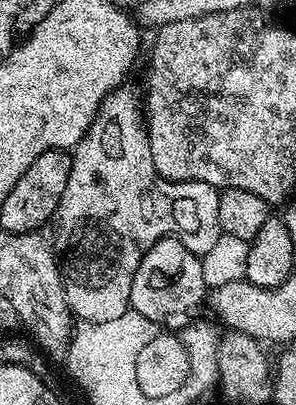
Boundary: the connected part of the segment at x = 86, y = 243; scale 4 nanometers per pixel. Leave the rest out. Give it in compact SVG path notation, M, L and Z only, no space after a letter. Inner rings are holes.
M120 87L112 91L112 93L99 104L97 115L93 119L93 123L79 144L73 150L71 159L71 170L69 171L69 183L65 187L65 195L61 195L61 203L57 214L57 222L59 221L59 245L60 250L67 249L67 254L61 257L62 278L64 280L64 293L67 296L68 307L72 314L79 321L88 321L89 323L110 323L113 319L121 319L131 309L131 288L133 287L133 277L137 275L137 269L141 267L141 261L145 259L145 255L149 250L161 240L162 237L178 235L183 245L189 251L197 254L208 253L213 248L213 243L217 243L217 239L221 235L219 227L219 216L217 215L217 203L219 202L220 190L210 187L191 187L187 193L187 205L179 205L179 201L167 189L155 189L155 181L157 182L157 174L155 164L151 158L151 148L149 147L149 135L147 134L147 126L145 124L145 109L141 104L141 97L134 93L128 87Z

